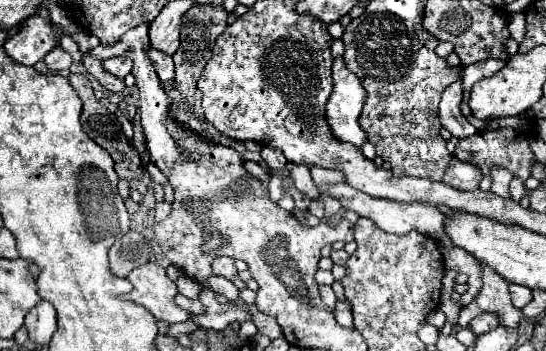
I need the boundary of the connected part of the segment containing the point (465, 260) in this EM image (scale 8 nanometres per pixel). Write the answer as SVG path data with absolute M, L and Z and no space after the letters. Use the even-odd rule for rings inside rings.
M456 247L444 255L444 265L446 265L446 269L456 269L456 271L462 271L468 275L468 291L464 295L460 295L460 305L466 307L480 293L480 287L482 287L480 263L470 253Z

